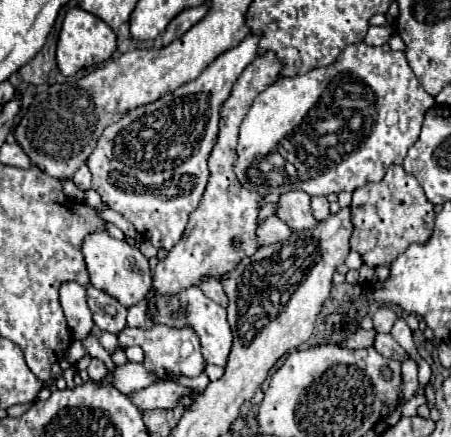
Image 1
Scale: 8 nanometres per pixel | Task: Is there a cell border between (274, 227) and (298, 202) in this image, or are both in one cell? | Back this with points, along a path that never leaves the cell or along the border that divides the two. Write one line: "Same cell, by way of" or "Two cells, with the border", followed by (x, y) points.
Two cells, with the border (276, 214), (277, 217), (280, 217), (283, 221), (285, 221), (285, 223), (287, 223), (287, 225), (289, 225), (292, 232)

